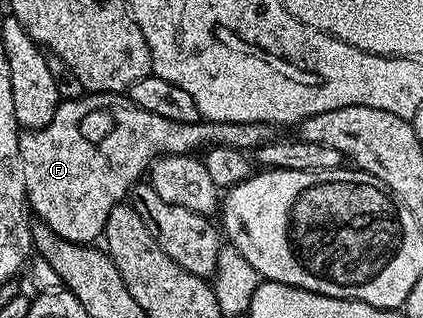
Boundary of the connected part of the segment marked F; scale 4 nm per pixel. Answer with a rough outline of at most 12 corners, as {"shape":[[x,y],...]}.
{"shape":[[130,95],[19,137],[30,211],[94,245],[160,156],[256,150],[269,124],[169,122]]}

